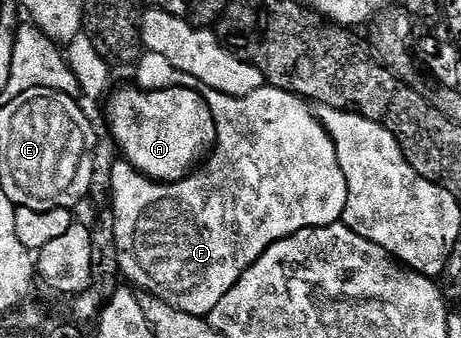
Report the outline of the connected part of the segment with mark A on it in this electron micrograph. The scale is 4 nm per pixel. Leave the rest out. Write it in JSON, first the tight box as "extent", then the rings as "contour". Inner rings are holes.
{"extent":[106,84,215,182],"contour":[[[128,84],[106,99],[107,126],[122,157],[132,168],[156,182],[179,182],[215,149],[215,121],[199,90],[184,86],[141,90]]]}

